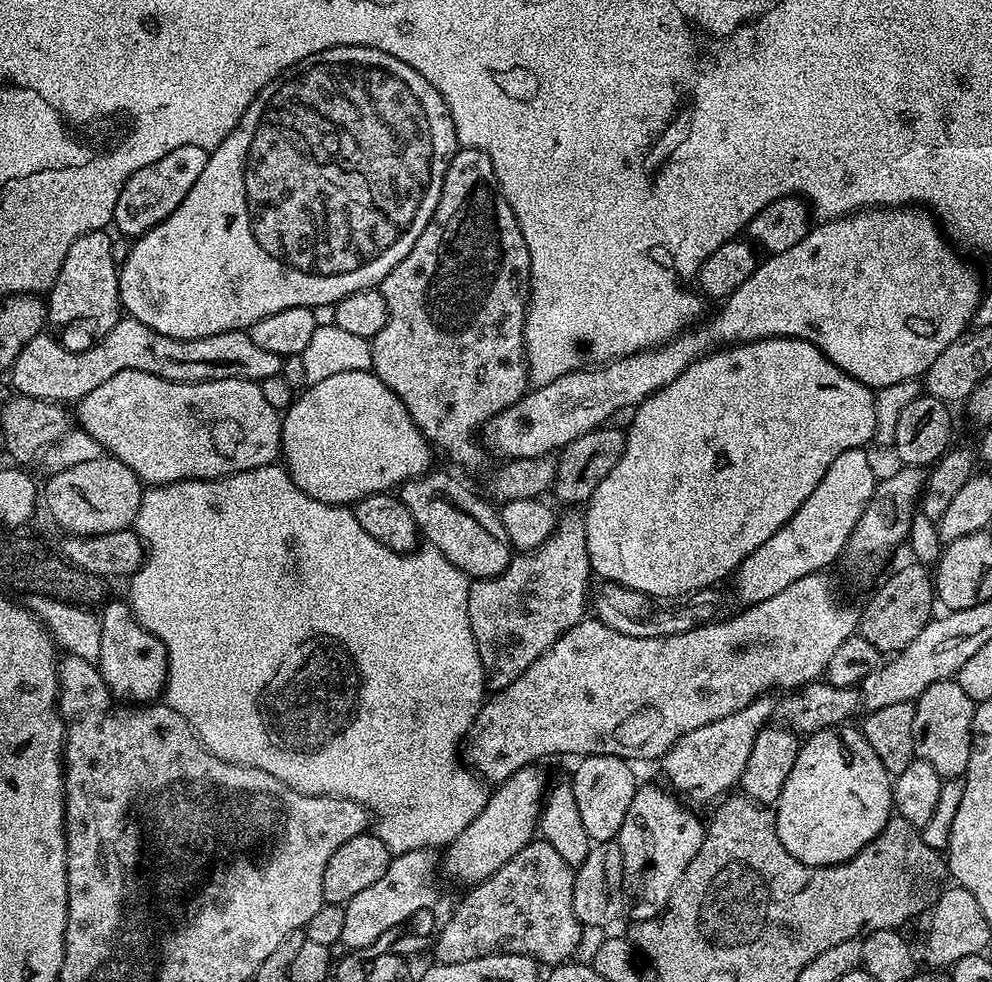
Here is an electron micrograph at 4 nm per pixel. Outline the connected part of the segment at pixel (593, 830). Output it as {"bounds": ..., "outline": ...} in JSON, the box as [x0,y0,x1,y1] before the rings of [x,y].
{"bounds":[570,756,638,842],"outline":[[[586,756],[579,761],[576,773],[570,777],[574,790],[574,802],[578,802],[578,815],[582,818],[582,826],[586,826],[586,834],[593,842],[616,840],[620,834],[622,818],[626,818],[626,810],[634,798],[638,787],[638,779],[632,773],[633,765],[617,756]]]}

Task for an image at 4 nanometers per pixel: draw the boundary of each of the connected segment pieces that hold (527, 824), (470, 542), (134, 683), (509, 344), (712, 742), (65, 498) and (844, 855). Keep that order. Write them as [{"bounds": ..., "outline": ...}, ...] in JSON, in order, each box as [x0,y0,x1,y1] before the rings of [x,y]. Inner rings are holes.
[{"bounds":[443,766,546,886],"outline":[[[529,766],[518,770],[510,778],[503,780],[497,788],[500,789],[489,795],[482,814],[478,814],[478,818],[474,818],[474,822],[470,822],[470,826],[466,826],[466,830],[462,830],[462,834],[458,834],[458,838],[443,849],[443,875],[445,872],[450,879],[457,880],[458,883],[464,884],[463,886],[480,884],[486,878],[490,878],[490,874],[502,870],[502,866],[506,866],[506,862],[510,862],[510,858],[514,858],[514,854],[518,854],[518,850],[522,850],[526,845],[531,844],[537,835],[540,810],[546,799],[544,772],[540,769],[540,766]]]},{"bounds":[398,470,514,580],"outline":[[[429,470],[423,476],[414,476],[411,480],[401,484],[398,495],[406,510],[414,518],[419,535],[424,536],[431,547],[436,548],[441,554],[451,562],[458,570],[462,570],[464,575],[477,580],[485,580],[491,576],[502,574],[506,566],[512,561],[514,549],[510,538],[504,529],[504,521],[500,518],[500,513],[495,507],[491,508],[480,496],[475,496],[462,481],[456,476],[451,476],[448,472],[436,472]]]},{"bounds":[98,599,168,706],"outline":[[[123,599],[111,600],[103,605],[104,613],[100,616],[100,624],[98,623],[98,667],[109,692],[117,701],[144,706],[155,701],[163,693],[164,680],[168,676],[168,655],[164,643],[136,621],[136,615]]]},{"bounds":[371,148,532,468],"outline":[[[460,148],[452,155],[452,161],[448,163],[446,178],[442,182],[442,194],[438,198],[438,206],[418,242],[386,274],[386,278],[379,284],[382,295],[386,298],[386,308],[388,310],[388,321],[378,334],[373,336],[371,343],[372,366],[371,371],[375,372],[383,384],[390,386],[394,394],[406,406],[412,421],[416,423],[416,428],[428,439],[428,443],[433,449],[445,452],[456,464],[461,464],[464,468],[476,468],[483,462],[486,452],[479,443],[472,441],[472,435],[479,433],[484,424],[494,414],[514,406],[523,398],[524,393],[529,391],[530,381],[528,378],[528,360],[524,356],[524,317],[528,315],[528,294],[532,291],[532,279],[530,278],[530,250],[526,250],[526,238],[522,238],[522,230],[514,218],[514,210],[508,205],[506,197],[500,193],[500,183],[494,174],[494,166],[490,158],[482,150],[473,148]]]},{"bounds":[662,695,773,805],"outline":[[[771,695],[759,696],[757,700],[750,702],[750,706],[742,706],[742,710],[726,714],[726,718],[718,718],[718,722],[710,722],[710,726],[698,726],[698,730],[690,730],[690,734],[682,737],[662,757],[664,776],[673,784],[671,787],[693,805],[704,804],[707,800],[716,802],[725,794],[731,793],[740,783],[742,770],[746,770],[746,762],[750,759],[750,752],[754,750],[758,734],[773,719],[772,699]]]},{"bounds":[42,455,144,536],"outline":[[[103,455],[94,462],[70,466],[70,470],[53,472],[42,484],[42,504],[48,507],[52,520],[65,533],[73,536],[101,536],[123,532],[136,523],[136,515],[144,497],[142,481],[121,460]]]},{"bounds":[774,726,894,866],"outline":[[[837,726],[811,733],[801,743],[794,770],[774,805],[778,838],[806,866],[841,864],[862,850],[894,814],[893,777],[859,727]]]}]

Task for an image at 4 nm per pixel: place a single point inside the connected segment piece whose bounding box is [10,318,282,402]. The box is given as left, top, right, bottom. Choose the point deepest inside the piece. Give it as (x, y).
(44, 369)

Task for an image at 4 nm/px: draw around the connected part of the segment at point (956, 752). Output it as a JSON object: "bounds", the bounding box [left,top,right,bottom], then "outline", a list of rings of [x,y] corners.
{"bounds":[914,678,976,780],"outline":[[[953,678],[926,686],[924,693],[914,703],[916,759],[930,762],[930,766],[934,766],[944,780],[963,776],[968,770],[972,753],[972,723],[976,713],[976,704],[970,694],[966,694],[966,690],[962,690],[960,683]]]}

